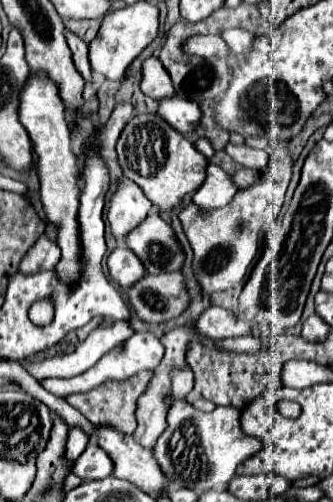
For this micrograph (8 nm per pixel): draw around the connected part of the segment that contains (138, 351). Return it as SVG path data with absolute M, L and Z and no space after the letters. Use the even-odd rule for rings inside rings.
M134 332L120 350L110 350L106 356L102 356L98 360L96 366L92 366L84 374L74 376L74 378L46 378L40 384L50 394L64 398L64 396L68 396L72 392L92 390L92 388L100 386L102 382L106 382L106 378L110 378L110 380L122 380L122 378L130 378L130 376L134 376L136 372L142 372L142 370L154 370L160 364L162 354L164 354L164 350L162 350L162 342L160 342L158 336L154 336L152 332Z

